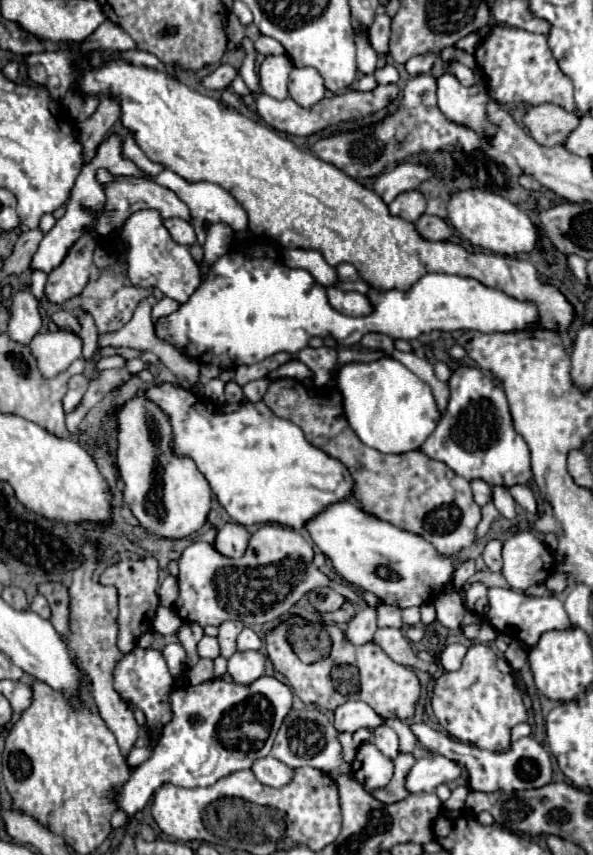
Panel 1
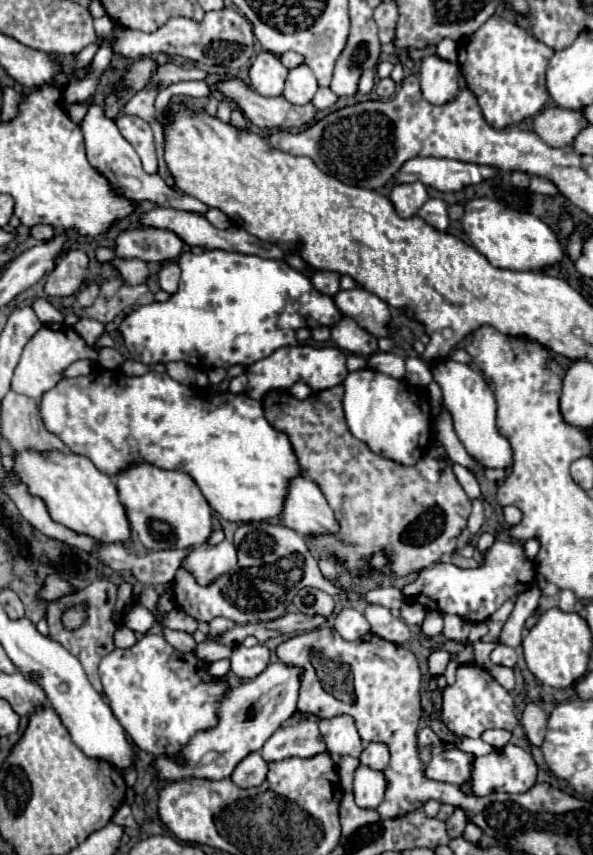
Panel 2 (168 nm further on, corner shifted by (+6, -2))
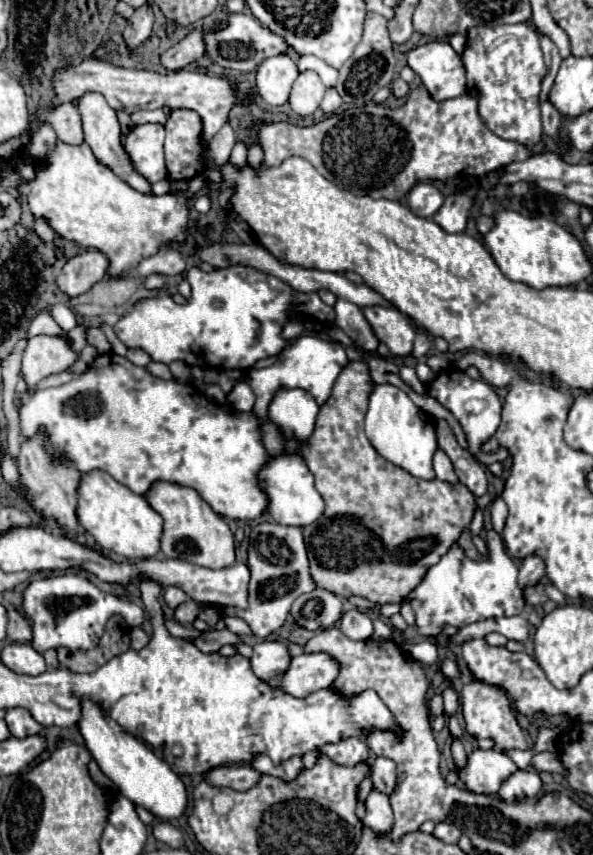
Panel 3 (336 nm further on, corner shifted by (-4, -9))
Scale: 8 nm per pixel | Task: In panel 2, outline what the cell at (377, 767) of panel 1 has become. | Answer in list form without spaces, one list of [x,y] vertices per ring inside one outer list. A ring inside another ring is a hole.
[[[360,766],[356,770],[354,778],[354,800],[360,808],[376,810],[384,798],[386,780],[384,774],[366,766]]]

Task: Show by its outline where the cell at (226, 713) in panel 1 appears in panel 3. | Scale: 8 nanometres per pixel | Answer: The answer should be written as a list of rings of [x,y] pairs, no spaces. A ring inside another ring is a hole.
[[[302,653],[292,657],[290,667],[280,679],[280,689],[292,697],[308,697],[318,689],[330,687],[338,675],[338,665],[326,653]]]

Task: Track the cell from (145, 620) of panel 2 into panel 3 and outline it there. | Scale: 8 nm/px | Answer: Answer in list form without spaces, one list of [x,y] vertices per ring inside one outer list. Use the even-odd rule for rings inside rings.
[[[60,575],[48,579],[36,579],[24,589],[24,611],[32,619],[34,629],[34,649],[44,653],[54,647],[68,647],[78,651],[88,651],[96,647],[98,639],[104,633],[104,625],[110,615],[118,613],[126,619],[130,627],[140,627],[146,619],[144,609],[136,603],[118,599],[110,593],[100,591],[88,579],[78,575]]]

